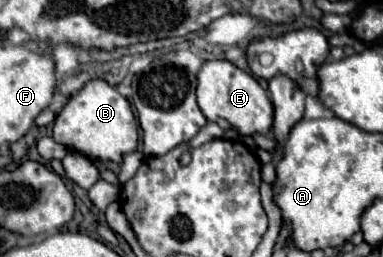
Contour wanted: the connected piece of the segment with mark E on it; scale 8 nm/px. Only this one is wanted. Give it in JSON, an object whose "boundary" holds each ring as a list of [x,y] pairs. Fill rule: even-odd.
{"boundary":[[[207,61],[197,75],[199,107],[209,121],[225,123],[223,129],[235,127],[241,135],[263,133],[267,135],[273,127],[273,103],[267,91],[245,71],[229,61]]]}

